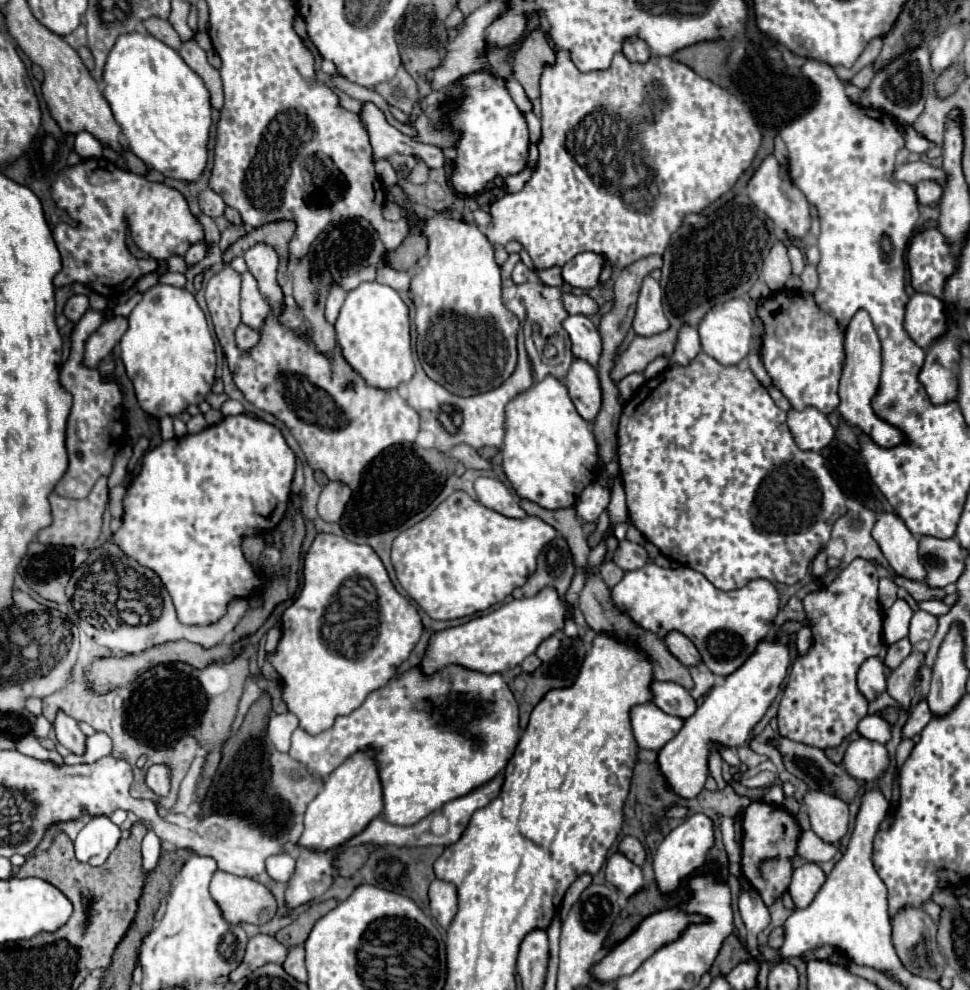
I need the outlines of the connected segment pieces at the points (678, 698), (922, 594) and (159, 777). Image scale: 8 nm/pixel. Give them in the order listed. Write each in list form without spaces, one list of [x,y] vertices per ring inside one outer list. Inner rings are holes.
[[[652,683],[652,693],[654,693],[654,705],[660,707],[668,715],[676,715],[680,719],[688,719],[696,713],[698,705],[690,691],[676,683]]]
[[[894,577],[894,581],[896,581],[896,585],[900,585],[900,587],[904,587],[912,597],[914,597],[914,601],[928,601],[928,599],[944,599],[946,597],[946,591],[944,589],[934,589],[934,587],[930,587],[930,585],[926,585],[926,583],[916,583],[916,581],[906,581],[906,579],[902,579],[902,577]]]
[[[156,763],[146,773],[146,785],[160,797],[170,793],[170,767],[166,763]]]

